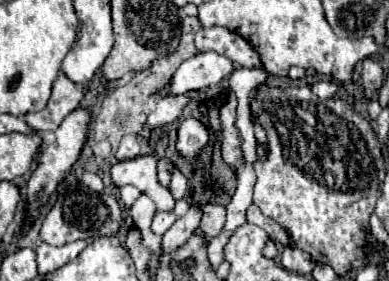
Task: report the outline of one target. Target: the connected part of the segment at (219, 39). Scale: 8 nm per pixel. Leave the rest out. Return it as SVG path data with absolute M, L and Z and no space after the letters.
M202 27L196 33L196 49L224 53L238 67L264 69L254 47L248 41L244 41L238 33L228 31L224 27L208 27L208 29Z

